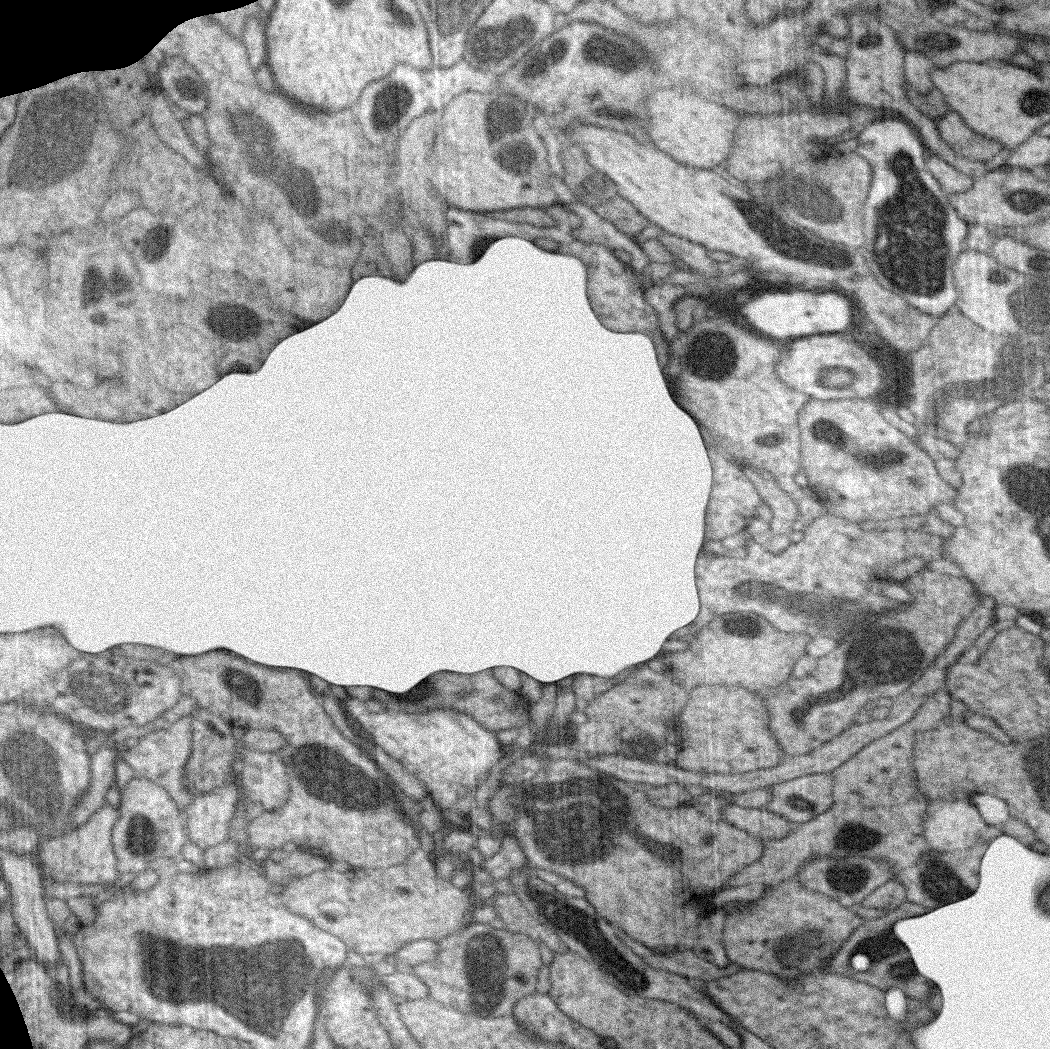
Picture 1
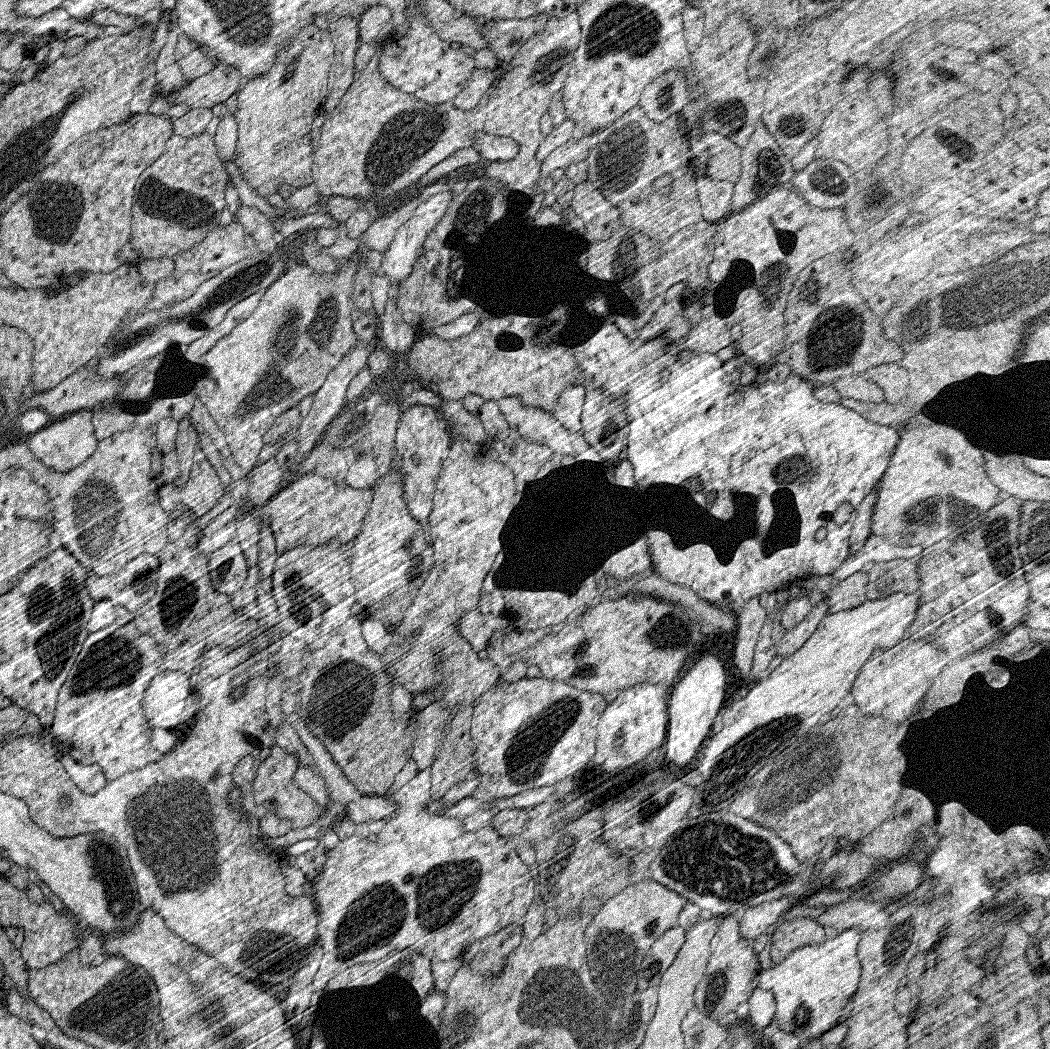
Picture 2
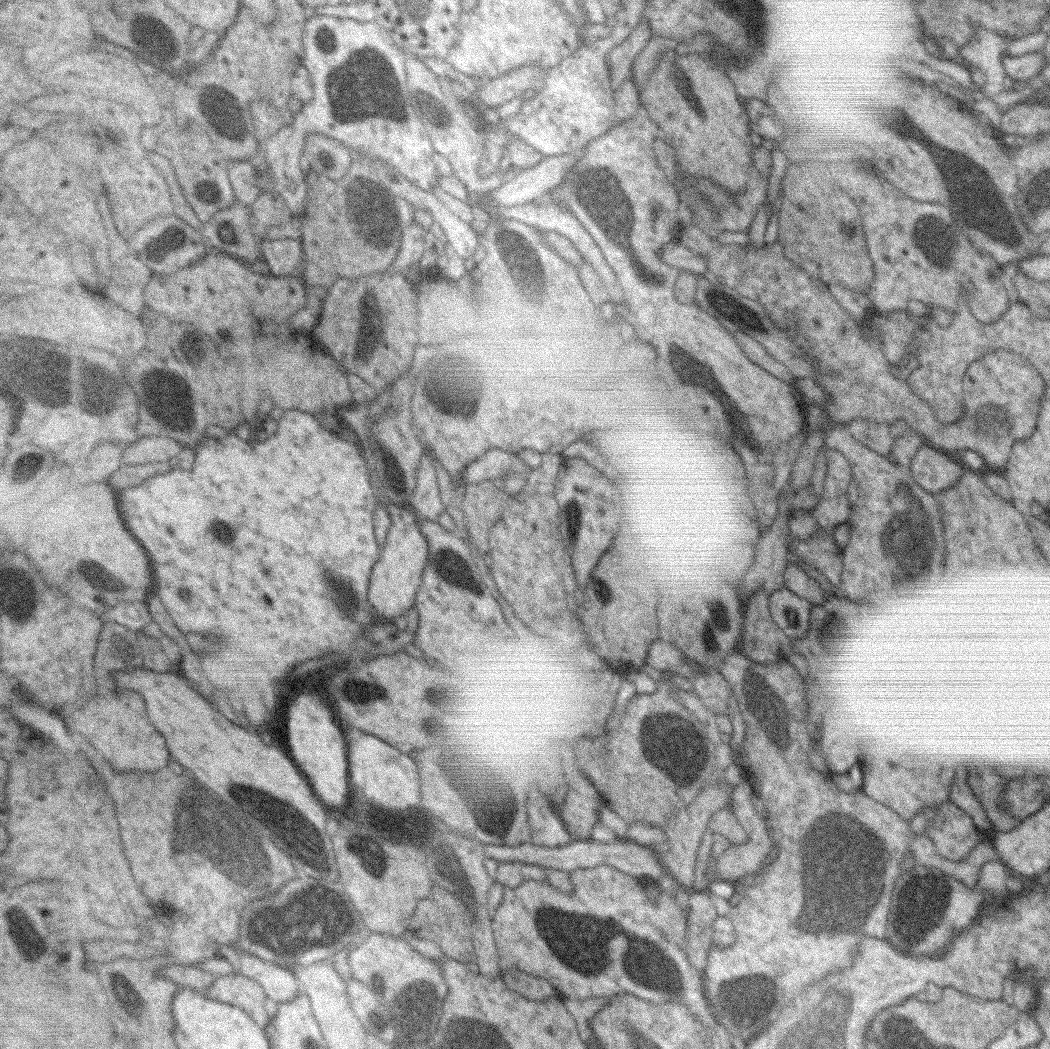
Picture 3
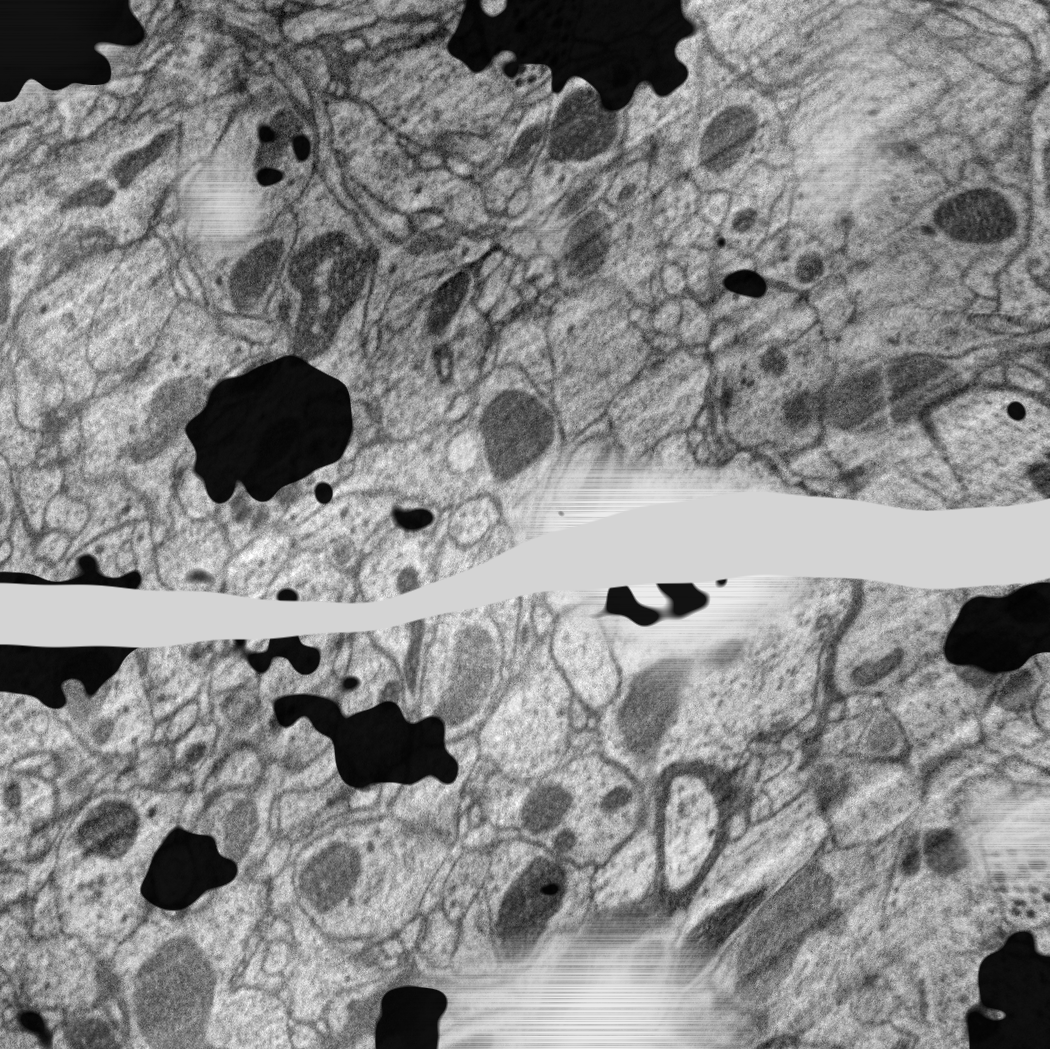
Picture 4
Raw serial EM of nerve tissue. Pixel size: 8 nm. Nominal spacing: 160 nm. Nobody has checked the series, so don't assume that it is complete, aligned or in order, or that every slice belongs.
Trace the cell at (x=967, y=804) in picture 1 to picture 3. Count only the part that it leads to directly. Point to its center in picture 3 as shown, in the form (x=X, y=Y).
(x=841, y=740)

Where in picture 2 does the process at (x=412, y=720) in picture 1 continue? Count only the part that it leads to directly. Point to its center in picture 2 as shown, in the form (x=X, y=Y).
(x=397, y=260)

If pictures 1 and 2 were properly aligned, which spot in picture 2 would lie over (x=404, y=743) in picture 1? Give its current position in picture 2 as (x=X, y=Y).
(x=413, y=215)

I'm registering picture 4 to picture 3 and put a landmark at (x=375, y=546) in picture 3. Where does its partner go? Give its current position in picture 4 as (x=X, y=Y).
(x=605, y=651)

